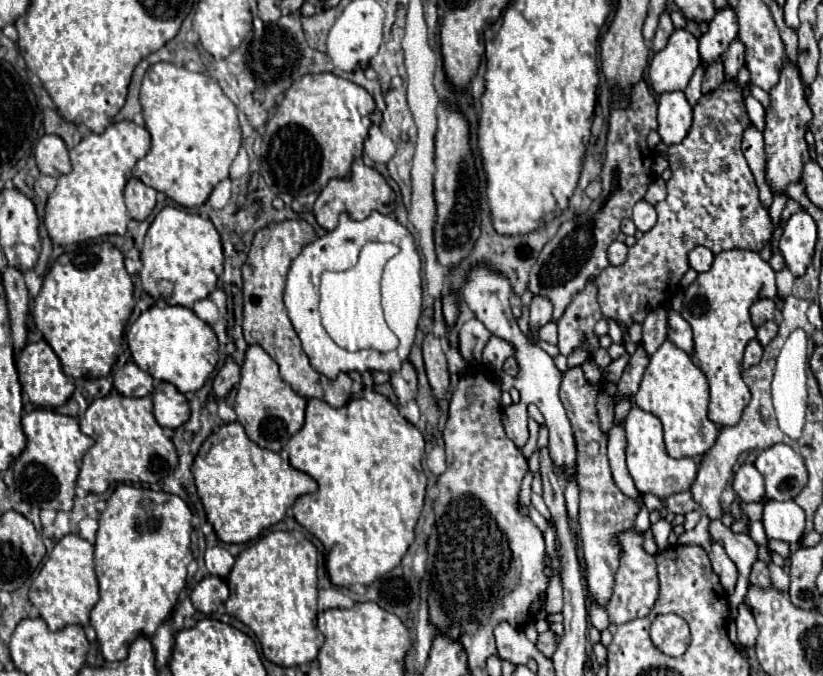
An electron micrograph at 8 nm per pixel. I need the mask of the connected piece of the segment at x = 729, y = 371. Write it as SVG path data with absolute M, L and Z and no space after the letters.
M724 250L714 256L712 268L698 274L684 294L682 318L692 326L694 352L692 362L704 372L710 386L708 418L718 426L734 426L750 400L750 390L742 380L740 362L746 344L756 338L756 328L750 320L750 306L760 298L776 296L776 274L758 252Z

